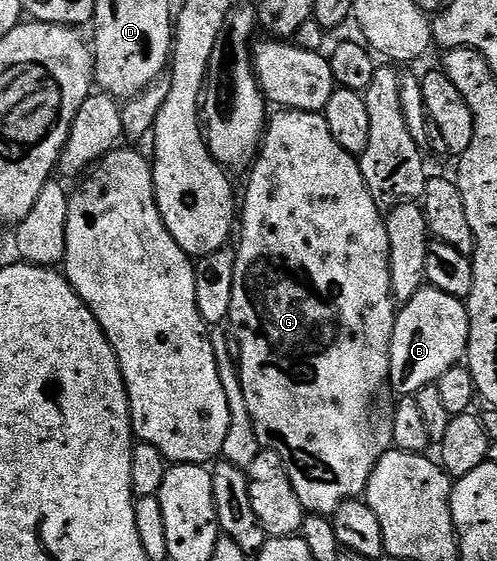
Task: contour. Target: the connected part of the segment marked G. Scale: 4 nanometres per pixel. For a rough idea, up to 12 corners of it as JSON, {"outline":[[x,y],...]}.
{"outline":[[326,115],[237,220],[238,391],[303,509],[393,444],[389,234]]}

